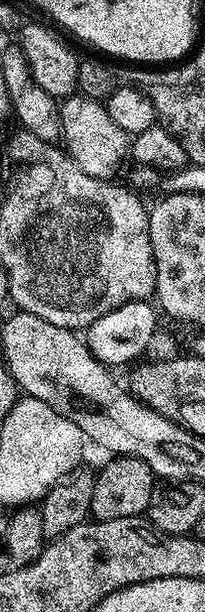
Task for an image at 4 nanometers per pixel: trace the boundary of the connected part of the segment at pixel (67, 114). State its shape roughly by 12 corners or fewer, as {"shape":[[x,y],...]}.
{"shape":[[62,98],[62,148],[102,181],[118,178],[132,138],[106,104]]}

